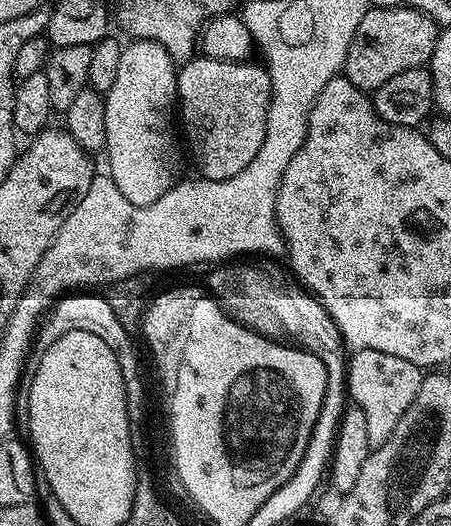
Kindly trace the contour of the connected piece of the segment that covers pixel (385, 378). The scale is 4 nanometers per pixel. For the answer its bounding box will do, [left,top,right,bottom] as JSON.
[347,349,423,447]

